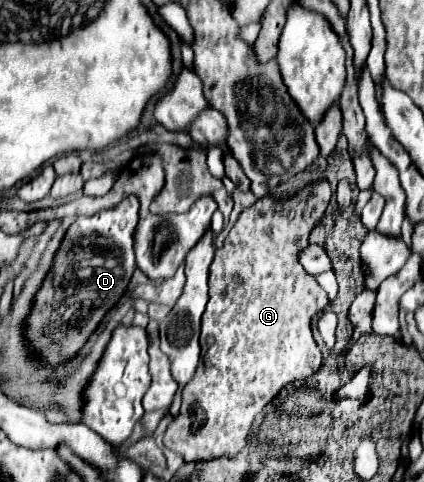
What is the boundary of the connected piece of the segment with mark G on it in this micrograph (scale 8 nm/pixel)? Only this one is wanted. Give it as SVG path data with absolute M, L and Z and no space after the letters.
M316 181L286 201L270 197L258 199L258 203L240 213L224 239L224 247L216 251L208 277L210 301L202 315L202 357L198 373L194 381L186 385L180 413L164 433L164 445L180 453L184 461L208 461L220 455L240 453L246 447L246 435L254 417L278 395L278 391L320 369L322 353L310 335L310 319L326 307L328 295L316 285L314 277L298 265L298 251L308 245L308 235L322 219L330 195L330 185L326 181Z

